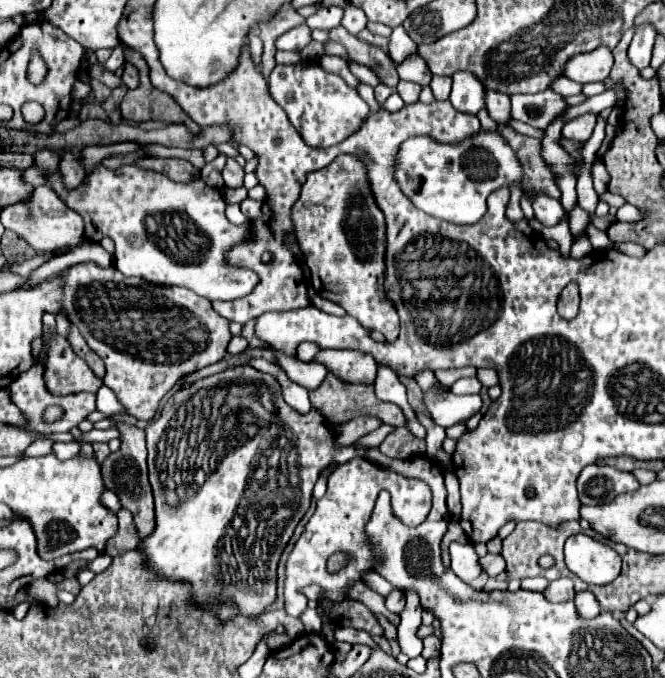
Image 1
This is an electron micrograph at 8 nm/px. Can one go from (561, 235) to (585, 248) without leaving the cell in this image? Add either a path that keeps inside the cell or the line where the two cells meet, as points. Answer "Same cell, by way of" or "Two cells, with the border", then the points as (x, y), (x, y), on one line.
Two cells, with the border (571, 257), (569, 253), (571, 250), (572, 237)

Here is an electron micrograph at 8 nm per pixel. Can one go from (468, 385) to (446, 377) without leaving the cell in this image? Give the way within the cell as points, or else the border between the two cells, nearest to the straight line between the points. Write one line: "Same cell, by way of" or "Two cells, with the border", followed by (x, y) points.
Two cells, with the border (451, 388), (460, 378), (477, 377)

